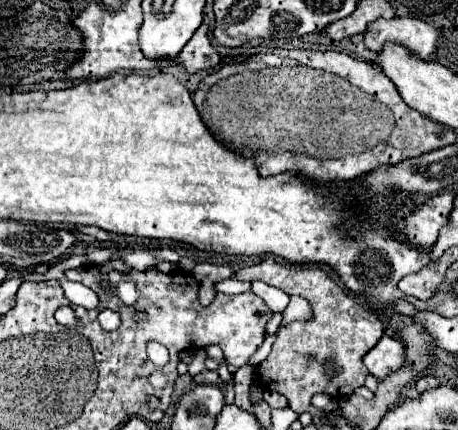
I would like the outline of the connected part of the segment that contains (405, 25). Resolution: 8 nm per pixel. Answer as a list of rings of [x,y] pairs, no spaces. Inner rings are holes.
[[[412,17],[378,19],[370,23],[364,35],[366,49],[376,53],[386,41],[402,43],[414,53],[418,53],[422,59],[430,59],[442,41],[442,31],[426,21]]]

